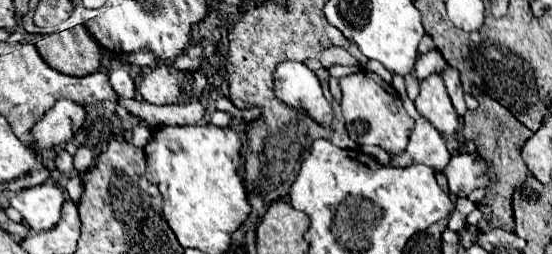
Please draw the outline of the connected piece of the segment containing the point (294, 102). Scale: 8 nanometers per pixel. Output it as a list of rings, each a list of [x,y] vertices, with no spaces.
[[[284,61],[274,73],[274,91],[290,107],[298,107],[310,113],[318,123],[332,123],[332,107],[322,95],[322,87],[316,75],[298,61]]]

